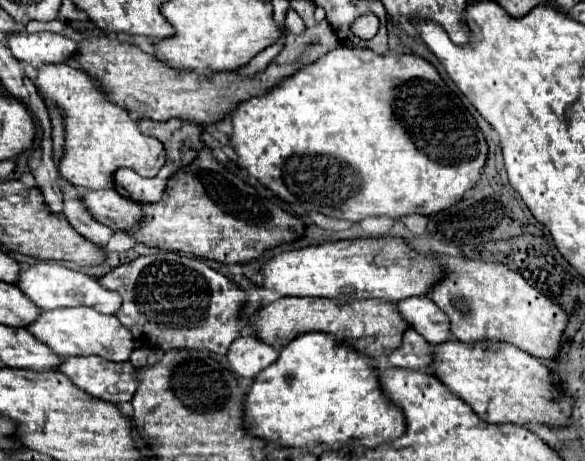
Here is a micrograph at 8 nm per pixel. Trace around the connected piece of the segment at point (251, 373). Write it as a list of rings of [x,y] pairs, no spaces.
[[[240,336],[228,350],[228,362],[238,376],[254,378],[260,370],[270,366],[280,356],[272,346],[256,340],[254,336]]]

